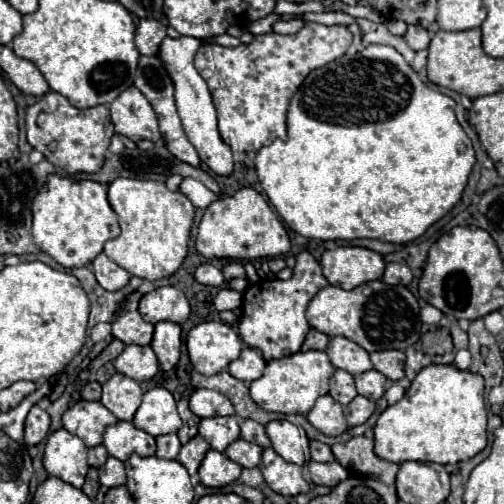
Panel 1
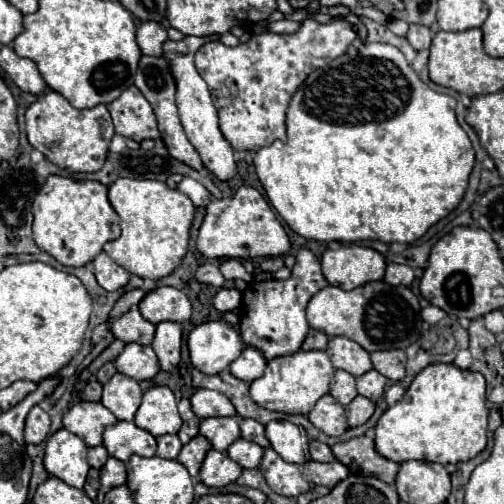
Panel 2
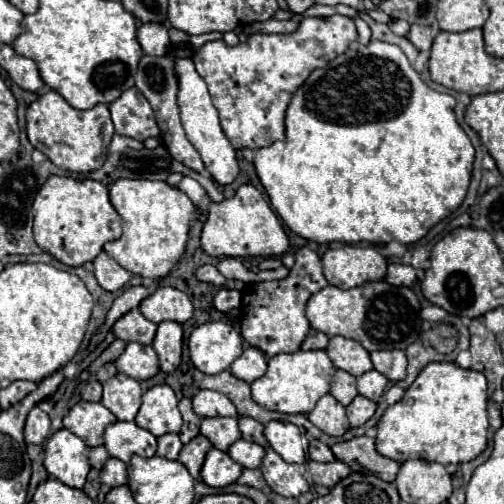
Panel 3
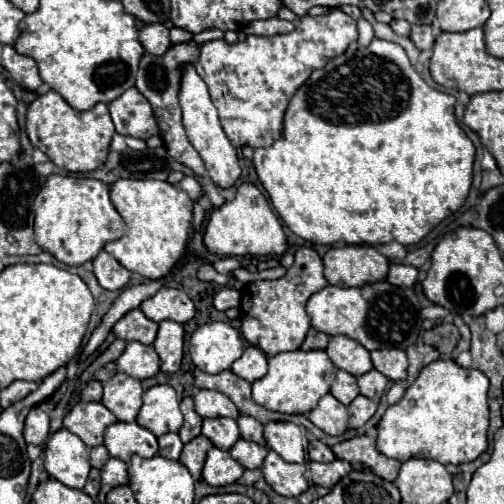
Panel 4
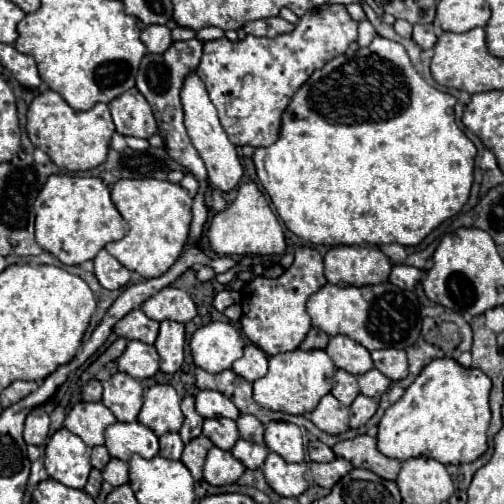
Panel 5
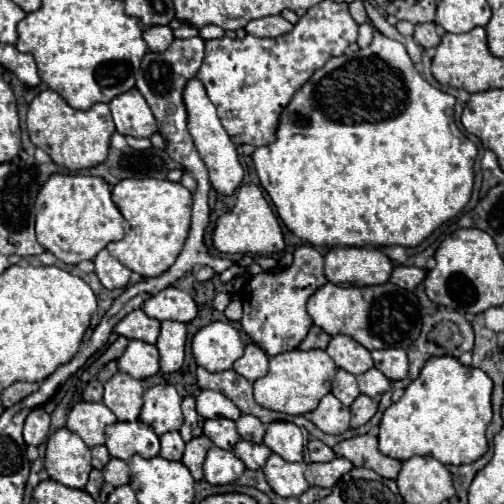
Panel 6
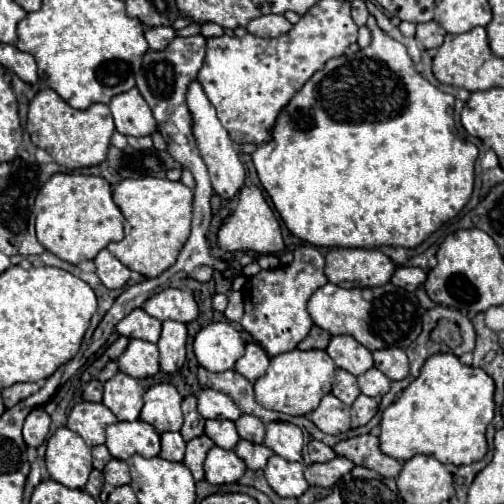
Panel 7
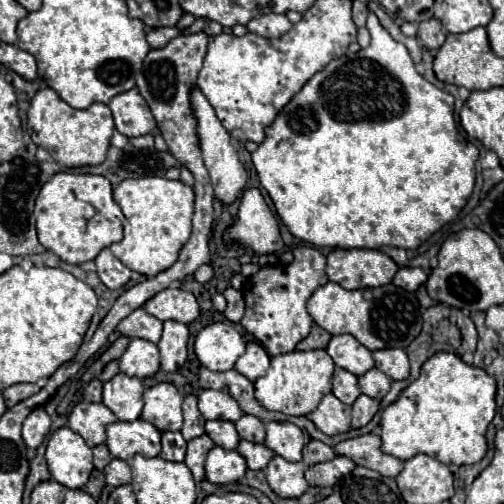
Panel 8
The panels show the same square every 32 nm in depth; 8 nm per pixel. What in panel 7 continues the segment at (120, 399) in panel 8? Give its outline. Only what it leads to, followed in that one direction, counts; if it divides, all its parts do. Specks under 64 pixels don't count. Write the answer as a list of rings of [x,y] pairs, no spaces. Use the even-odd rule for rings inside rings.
[[[118,372],[114,378],[110,378],[104,384],[104,404],[108,408],[112,408],[112,412],[116,414],[118,420],[136,420],[140,416],[142,410],[142,394],[144,388],[140,384],[140,380]]]

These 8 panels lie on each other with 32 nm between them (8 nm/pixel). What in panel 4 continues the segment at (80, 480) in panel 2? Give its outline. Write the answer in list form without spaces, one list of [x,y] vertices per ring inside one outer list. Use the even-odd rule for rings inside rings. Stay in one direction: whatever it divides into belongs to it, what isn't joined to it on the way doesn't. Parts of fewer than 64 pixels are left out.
[[[62,428],[46,442],[44,468],[68,488],[84,488],[90,472],[90,448],[70,430]]]

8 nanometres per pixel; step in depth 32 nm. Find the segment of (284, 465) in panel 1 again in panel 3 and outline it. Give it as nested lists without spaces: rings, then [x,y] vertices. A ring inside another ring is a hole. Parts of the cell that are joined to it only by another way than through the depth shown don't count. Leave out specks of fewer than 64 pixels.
[[[268,448],[260,470],[268,486],[280,496],[300,496],[310,488],[304,478],[304,464],[288,464],[272,448]]]

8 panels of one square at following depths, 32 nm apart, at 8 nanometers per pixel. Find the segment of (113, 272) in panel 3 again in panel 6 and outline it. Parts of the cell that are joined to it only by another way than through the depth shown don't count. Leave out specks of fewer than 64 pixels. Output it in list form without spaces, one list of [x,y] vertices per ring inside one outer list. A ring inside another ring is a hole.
[[[102,250],[96,258],[94,258],[94,264],[96,264],[96,276],[100,278],[100,282],[108,288],[108,290],[114,290],[114,288],[124,288],[130,280],[130,270],[126,266],[122,266],[108,250]]]

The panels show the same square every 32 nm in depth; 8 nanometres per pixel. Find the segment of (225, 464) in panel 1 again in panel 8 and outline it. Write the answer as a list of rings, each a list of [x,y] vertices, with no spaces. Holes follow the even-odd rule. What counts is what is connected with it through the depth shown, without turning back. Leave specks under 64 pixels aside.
[[[214,446],[212,452],[208,452],[204,468],[206,468],[206,480],[210,480],[214,484],[236,482],[248,470],[246,460],[244,460],[244,456],[240,456],[240,452],[224,450],[220,446]]]

